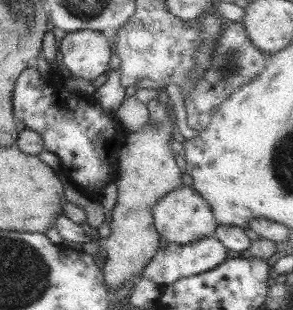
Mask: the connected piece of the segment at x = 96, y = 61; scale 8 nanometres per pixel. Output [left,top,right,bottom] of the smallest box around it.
[59,29,111,82]

